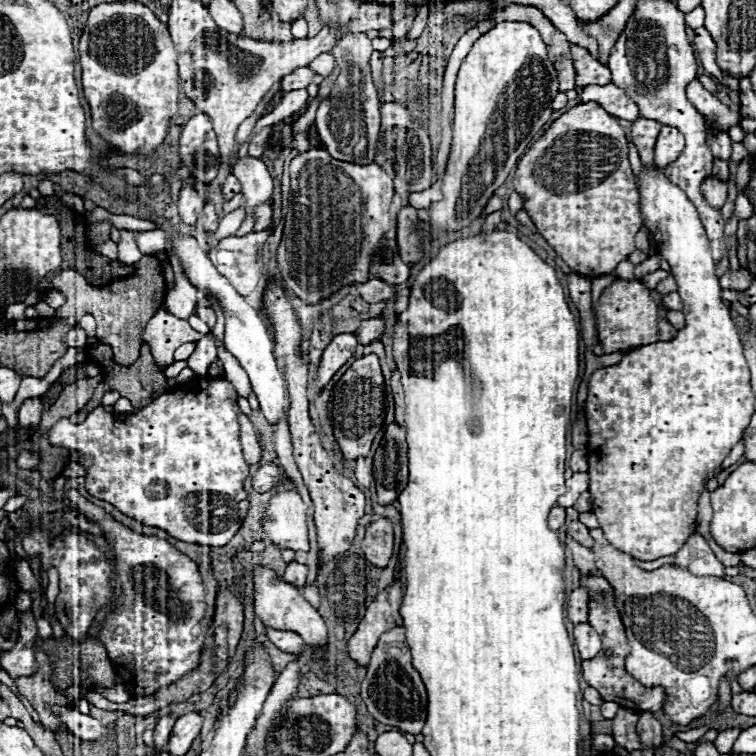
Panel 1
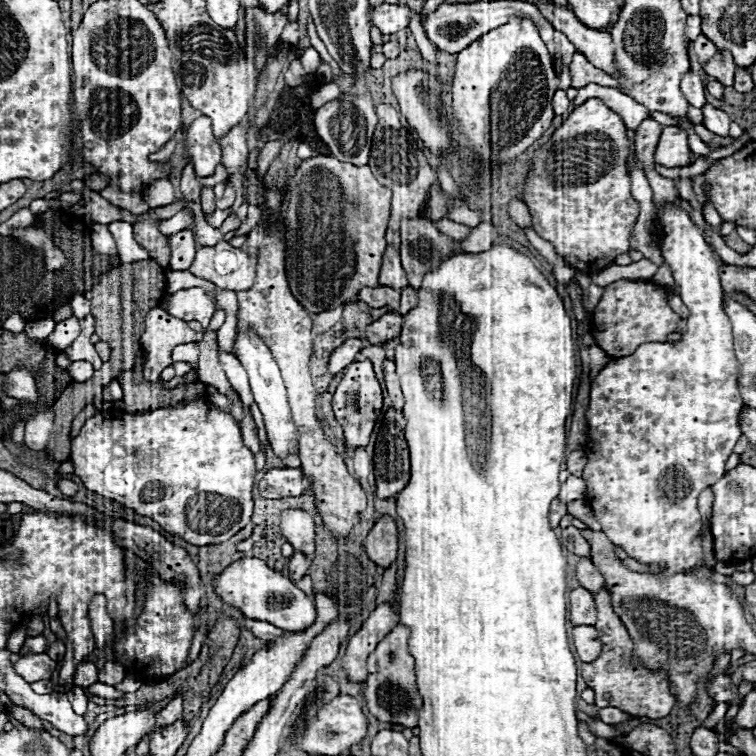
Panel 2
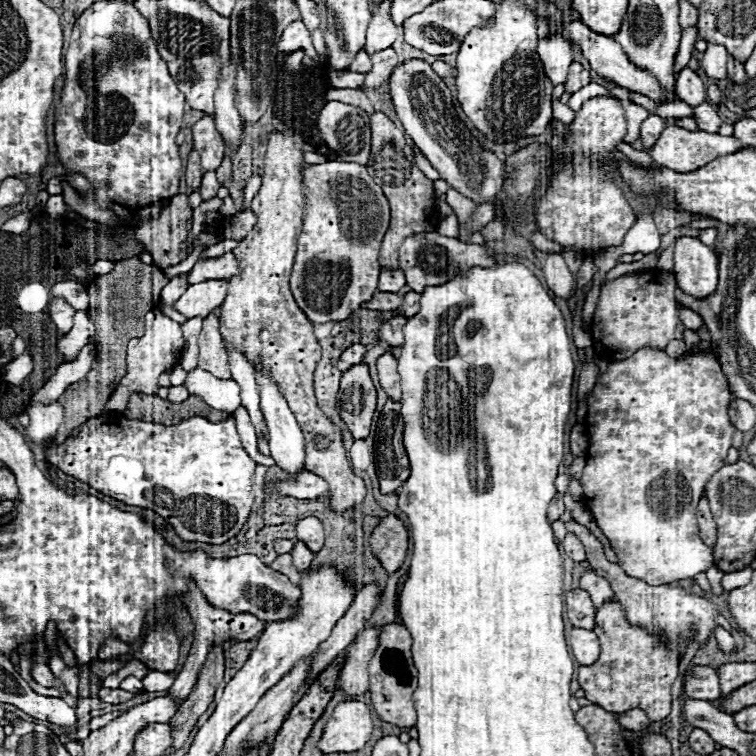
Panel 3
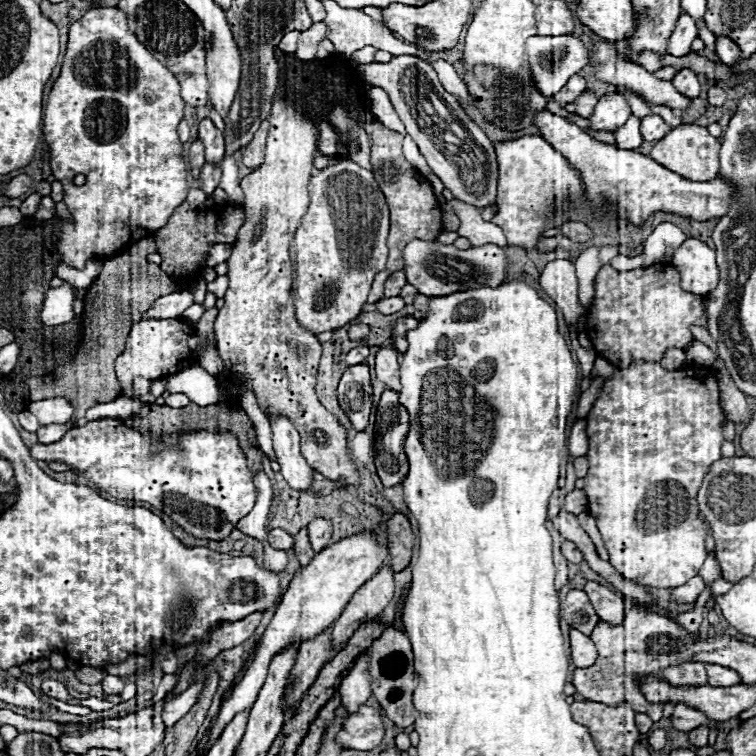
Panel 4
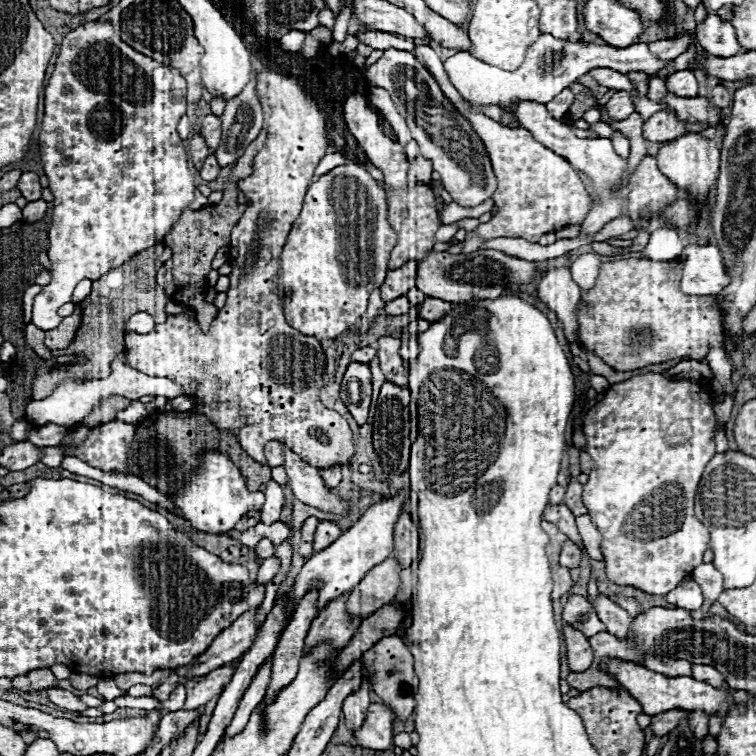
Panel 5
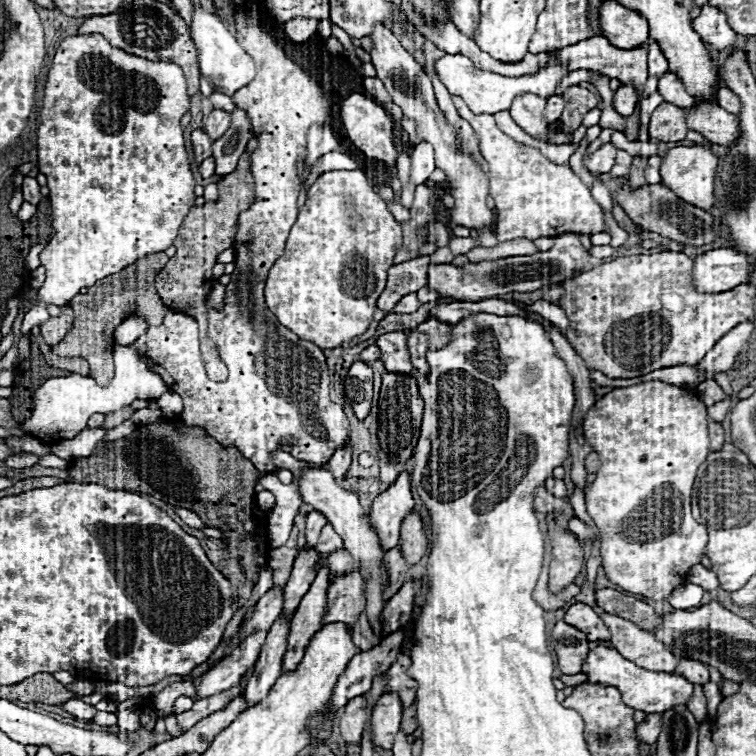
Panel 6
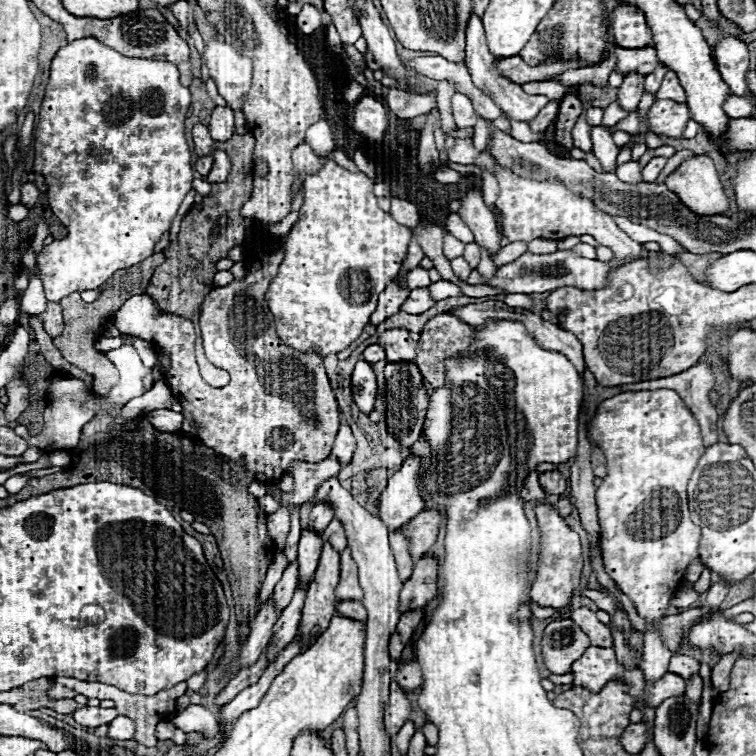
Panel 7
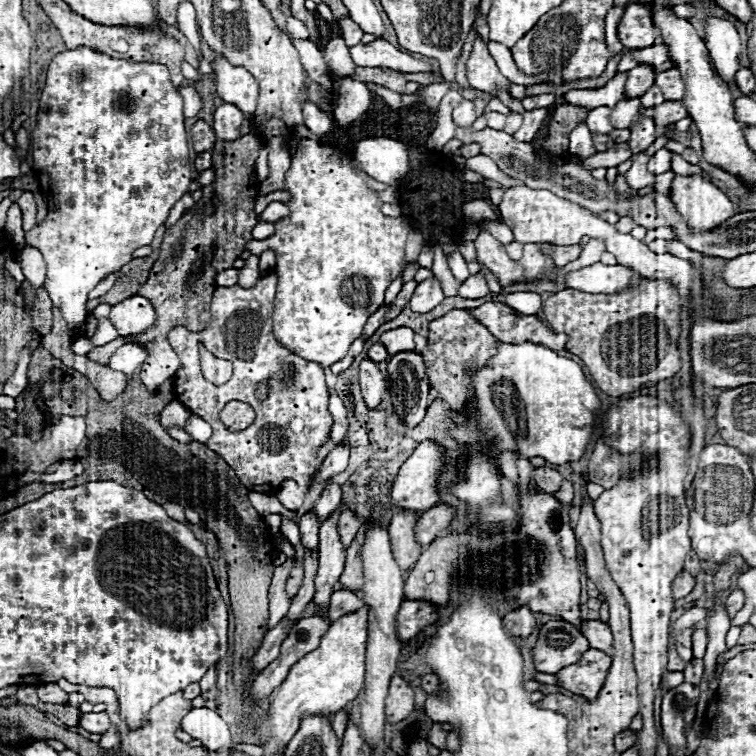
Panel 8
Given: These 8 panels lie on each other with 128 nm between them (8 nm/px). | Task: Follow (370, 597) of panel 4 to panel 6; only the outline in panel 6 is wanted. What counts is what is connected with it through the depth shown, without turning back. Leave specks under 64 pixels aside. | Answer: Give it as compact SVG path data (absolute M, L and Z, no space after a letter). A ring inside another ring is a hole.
M398 546L386 552L386 556L384 556L384 568L386 568L388 584L386 584L382 596L384 596L384 600L388 600L388 598L392 598L402 588L402 584L406 580L406 562L404 562L402 552L400 552Z

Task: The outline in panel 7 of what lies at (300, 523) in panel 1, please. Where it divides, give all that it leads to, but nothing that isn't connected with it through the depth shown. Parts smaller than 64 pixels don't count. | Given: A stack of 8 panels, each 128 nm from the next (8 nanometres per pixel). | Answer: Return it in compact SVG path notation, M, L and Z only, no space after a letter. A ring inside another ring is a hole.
M332 520L332 522L328 524L328 528L320 534L320 538L322 538L324 544L330 542L330 546L332 546L336 552L342 552L342 550L346 548L346 534L344 534L344 528L342 528L342 524L340 524L338 520Z

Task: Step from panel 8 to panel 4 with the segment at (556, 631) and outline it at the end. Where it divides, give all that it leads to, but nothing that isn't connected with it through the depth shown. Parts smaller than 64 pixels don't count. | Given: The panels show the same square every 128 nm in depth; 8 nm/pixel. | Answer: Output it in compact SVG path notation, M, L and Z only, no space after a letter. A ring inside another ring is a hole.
M576 628L570 630L570 650L572 650L572 660L578 668L588 668L590 664L596 662L598 652L596 652L592 638L582 634Z

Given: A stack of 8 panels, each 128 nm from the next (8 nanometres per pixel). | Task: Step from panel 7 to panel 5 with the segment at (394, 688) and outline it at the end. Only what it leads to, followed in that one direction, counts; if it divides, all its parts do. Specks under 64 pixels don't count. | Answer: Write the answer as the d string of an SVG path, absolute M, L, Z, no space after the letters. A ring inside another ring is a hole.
M370 704L364 724L354 732L358 746L370 750L386 750L392 746L394 714L384 704Z

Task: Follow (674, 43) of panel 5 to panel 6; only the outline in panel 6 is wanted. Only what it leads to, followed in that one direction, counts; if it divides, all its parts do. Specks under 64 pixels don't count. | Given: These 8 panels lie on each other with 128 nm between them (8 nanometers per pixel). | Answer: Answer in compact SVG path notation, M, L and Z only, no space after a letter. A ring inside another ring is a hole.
M646 42L642 44L642 48L648 52L648 72L662 76L668 72L668 60L664 58L660 46L656 42Z

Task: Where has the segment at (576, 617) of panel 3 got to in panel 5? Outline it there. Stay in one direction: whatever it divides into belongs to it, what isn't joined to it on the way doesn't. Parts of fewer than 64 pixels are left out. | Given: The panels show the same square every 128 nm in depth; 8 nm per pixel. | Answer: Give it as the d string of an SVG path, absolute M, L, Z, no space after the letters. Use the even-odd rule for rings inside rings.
M570 596L566 606L564 606L564 612L562 612L562 618L574 626L576 630L584 632L584 636L594 636L602 630L606 630L606 626L600 622L600 618L596 616L596 610L594 606L588 602L588 598L584 596Z

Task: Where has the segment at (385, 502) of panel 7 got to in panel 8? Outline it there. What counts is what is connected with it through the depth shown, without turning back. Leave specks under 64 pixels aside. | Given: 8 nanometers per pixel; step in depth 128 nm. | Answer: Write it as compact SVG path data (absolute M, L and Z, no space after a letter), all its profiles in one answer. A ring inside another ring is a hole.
M422 442L416 446L412 456L402 464L400 472L396 474L392 482L392 492L390 492L390 502L398 510L410 510L410 512L424 512L432 506L438 504L438 474L442 468L442 450L434 442Z

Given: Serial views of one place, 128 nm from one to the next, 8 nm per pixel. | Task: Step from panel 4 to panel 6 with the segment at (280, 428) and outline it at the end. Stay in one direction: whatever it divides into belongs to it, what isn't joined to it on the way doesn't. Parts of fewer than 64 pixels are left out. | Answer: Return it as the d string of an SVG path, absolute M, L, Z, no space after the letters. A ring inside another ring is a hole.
M304 468L298 474L298 490L300 496L304 500L304 504L310 504L316 512L320 512L332 526L334 530L344 538L344 546L346 550L350 550L350 554L362 564L360 572L366 580L366 612L368 612L368 620L372 624L372 630L378 638L382 638L382 622L380 622L380 612L386 606L386 600L382 600L382 592L386 586L386 570L382 568L382 556L384 550L378 544L376 532L372 530L368 516L364 514L358 496L340 488L336 484L336 480L332 478L332 474L328 470L322 468Z

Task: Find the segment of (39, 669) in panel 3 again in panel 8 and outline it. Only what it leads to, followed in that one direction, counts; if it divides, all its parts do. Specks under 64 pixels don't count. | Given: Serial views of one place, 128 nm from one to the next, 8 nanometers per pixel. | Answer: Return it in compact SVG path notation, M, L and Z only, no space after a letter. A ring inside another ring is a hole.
M88 712L80 718L80 728L90 734L104 734L110 728L110 718L106 712Z

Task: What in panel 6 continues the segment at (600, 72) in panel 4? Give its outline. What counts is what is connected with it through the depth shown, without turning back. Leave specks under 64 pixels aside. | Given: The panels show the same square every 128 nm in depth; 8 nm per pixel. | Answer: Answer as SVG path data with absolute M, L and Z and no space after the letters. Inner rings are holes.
M700 102L684 110L688 128L702 132L712 144L730 146L738 138L738 118L718 104Z

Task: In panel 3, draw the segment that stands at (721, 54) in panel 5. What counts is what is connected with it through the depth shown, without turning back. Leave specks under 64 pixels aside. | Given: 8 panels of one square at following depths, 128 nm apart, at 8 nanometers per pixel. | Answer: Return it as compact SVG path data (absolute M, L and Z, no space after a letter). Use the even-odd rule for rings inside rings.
M732 56L728 58L728 76L734 84L748 84L748 76L744 70L744 64L740 64L738 60L734 60Z

